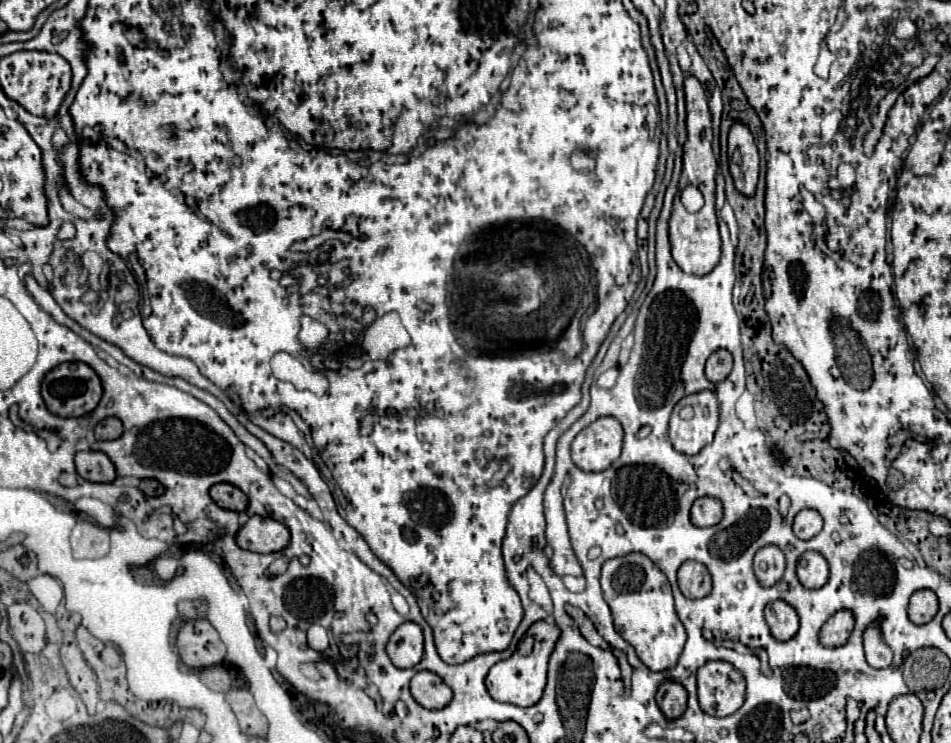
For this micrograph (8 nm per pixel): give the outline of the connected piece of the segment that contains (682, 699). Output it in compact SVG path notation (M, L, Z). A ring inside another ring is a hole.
M672 679L664 681L656 693L656 703L668 719L680 717L686 711L686 701L688 701L686 689L682 687L682 683Z

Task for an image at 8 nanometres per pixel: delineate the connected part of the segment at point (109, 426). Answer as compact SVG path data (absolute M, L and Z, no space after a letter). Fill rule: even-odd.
M108 417L96 425L94 433L96 433L96 439L118 439L124 433L124 427L122 427L120 419Z

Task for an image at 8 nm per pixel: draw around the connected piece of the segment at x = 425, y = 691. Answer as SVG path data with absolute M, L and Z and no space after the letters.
M418 671L410 681L410 691L426 709L444 709L452 701L452 689L432 671Z

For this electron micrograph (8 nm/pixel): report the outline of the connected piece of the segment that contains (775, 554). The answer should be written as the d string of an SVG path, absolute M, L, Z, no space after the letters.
M766 545L760 551L756 551L754 573L756 573L756 577L762 585L770 587L776 581L780 581L780 577L784 573L784 567L786 567L786 559L784 559L780 547Z

